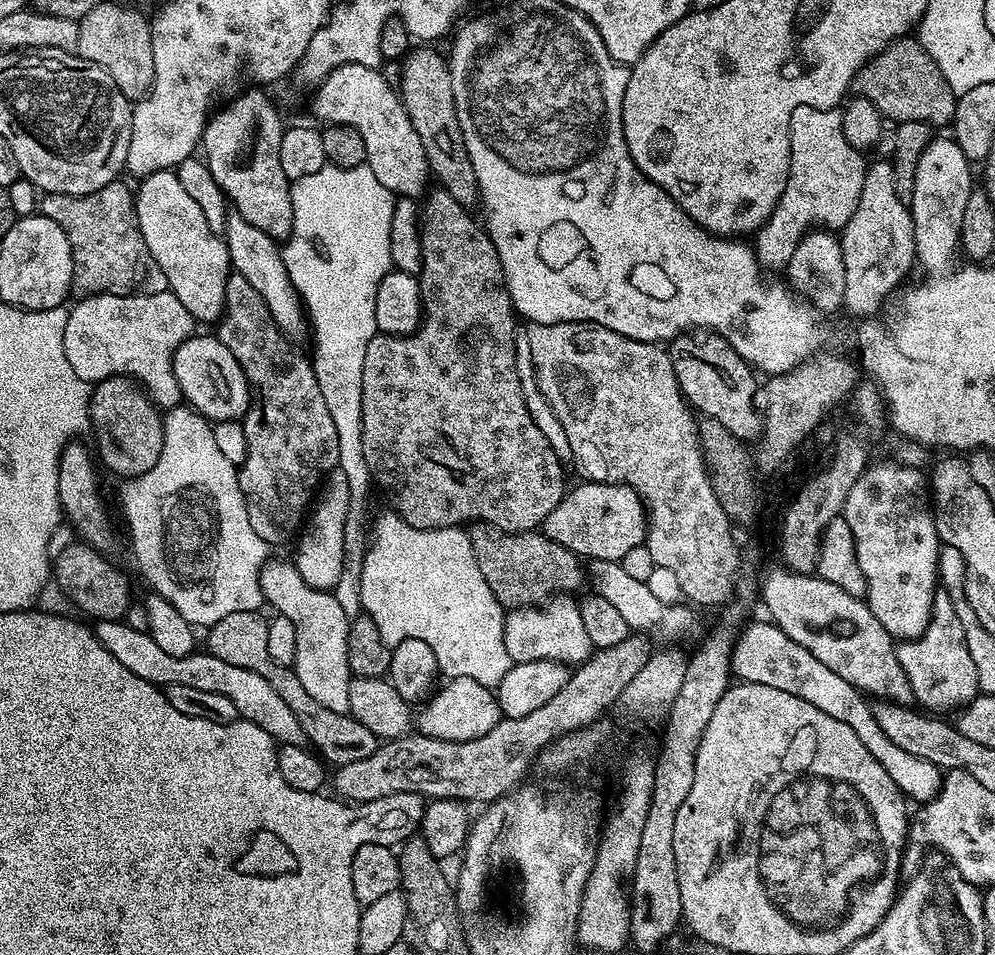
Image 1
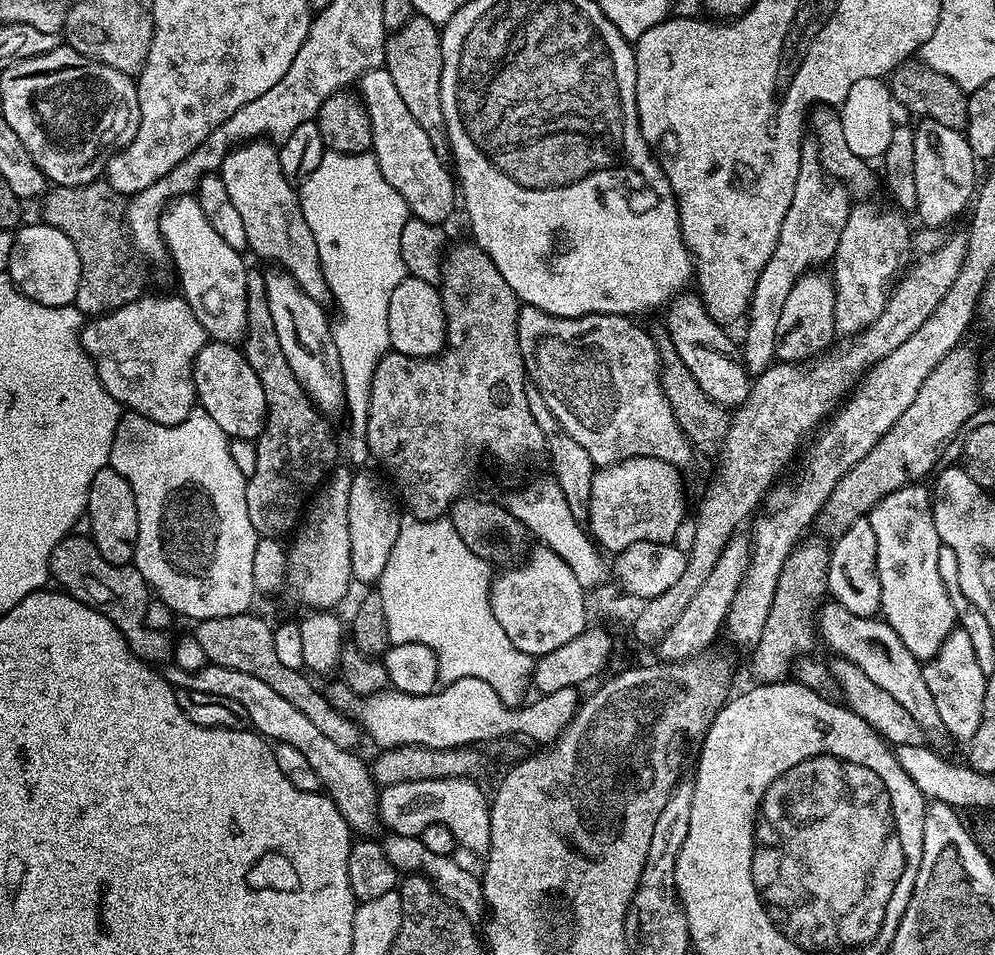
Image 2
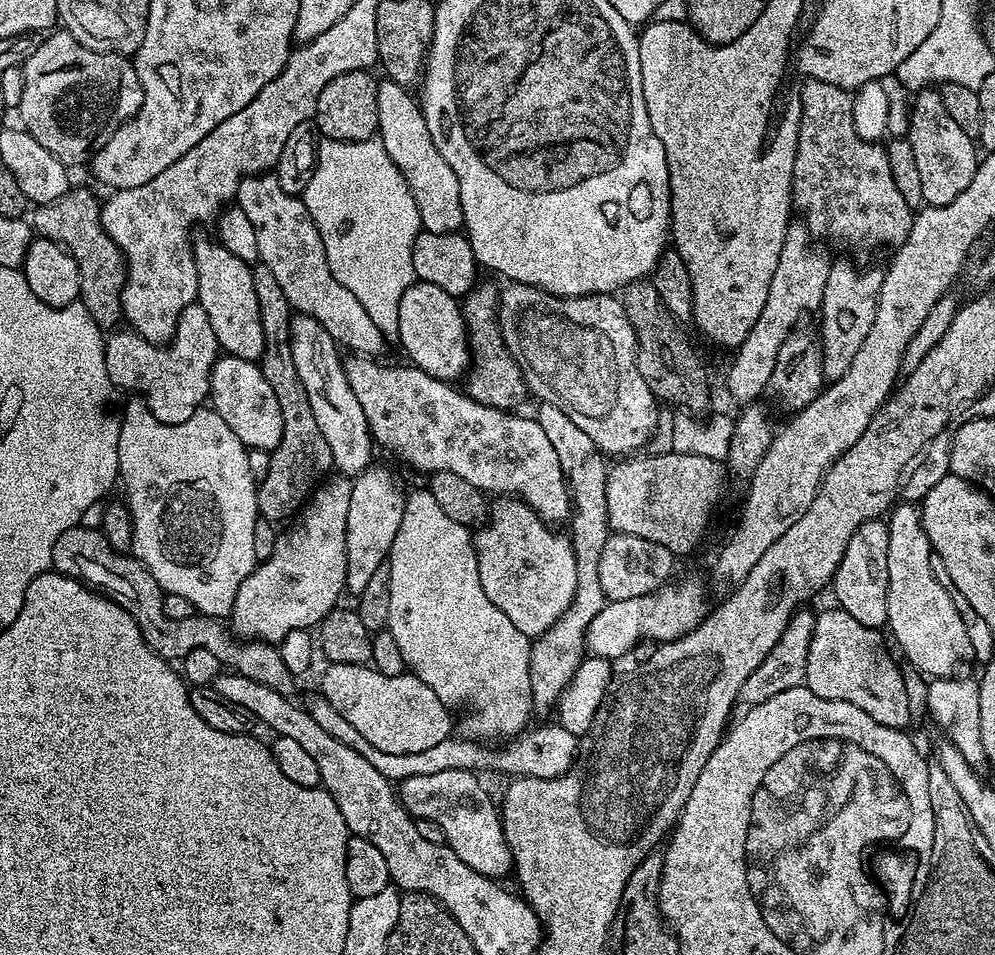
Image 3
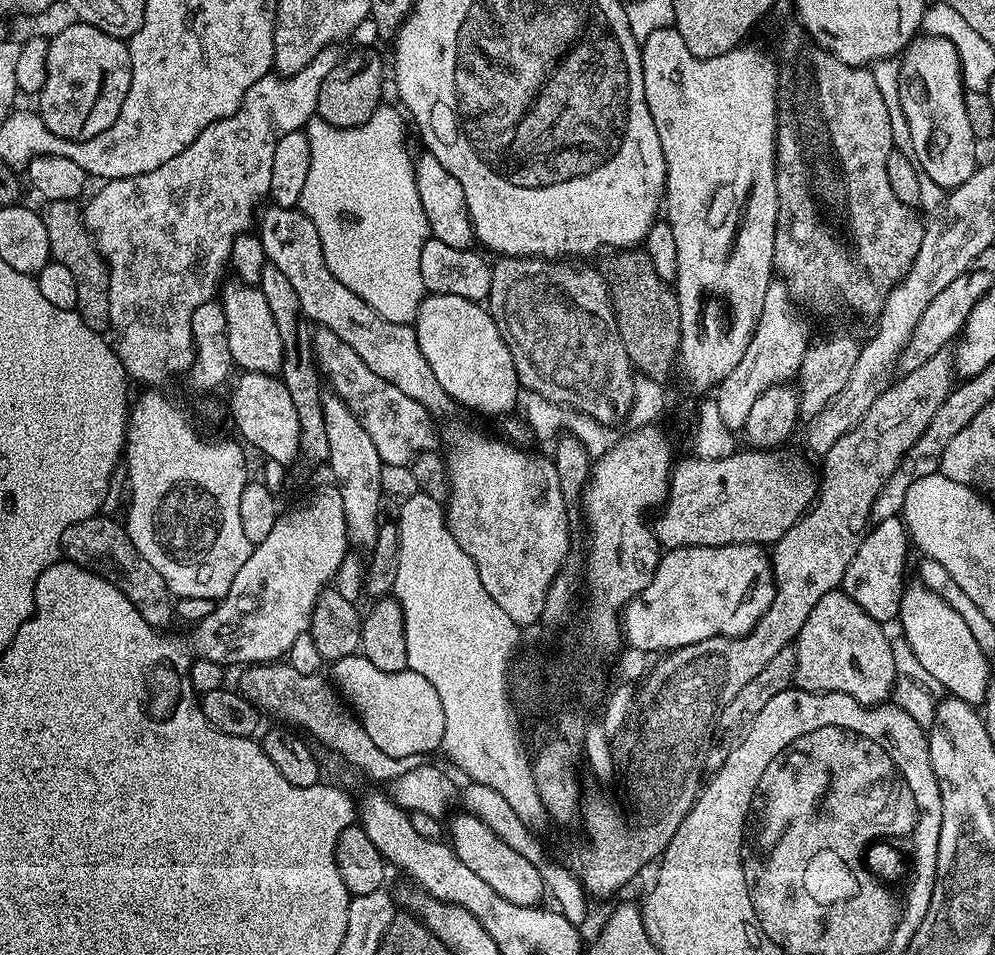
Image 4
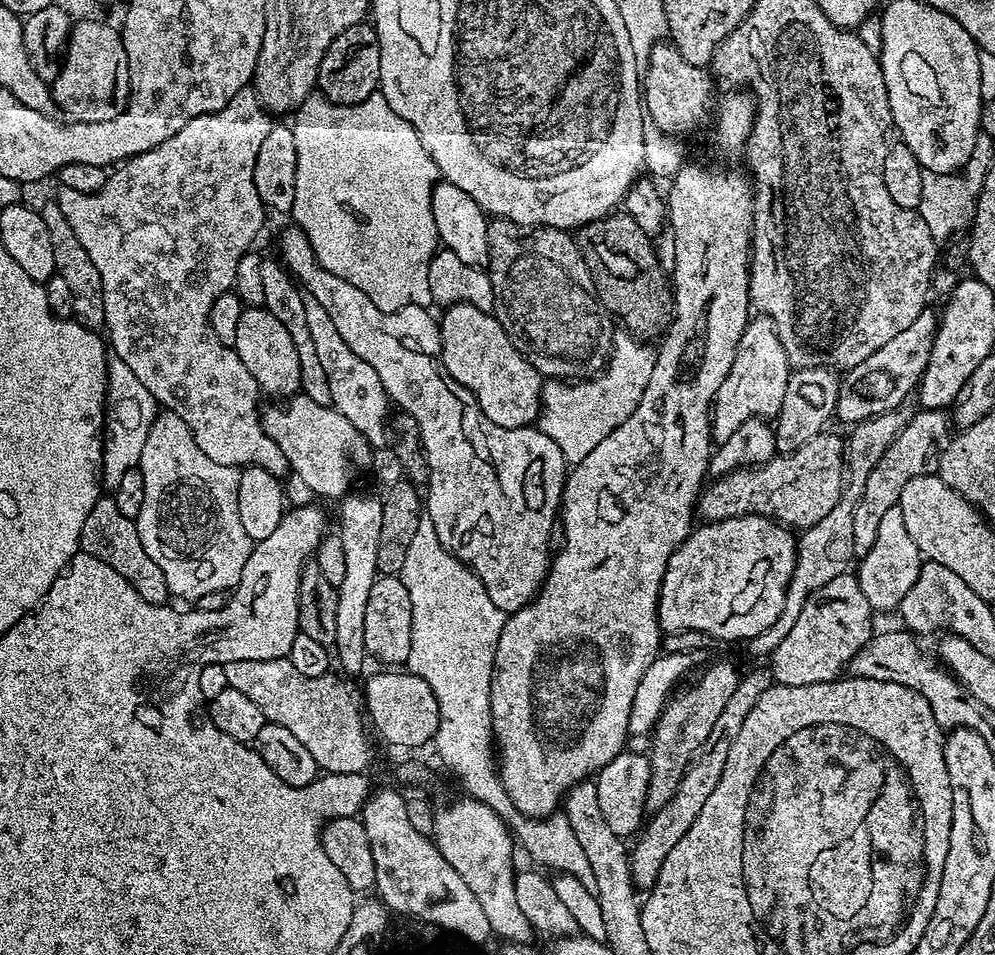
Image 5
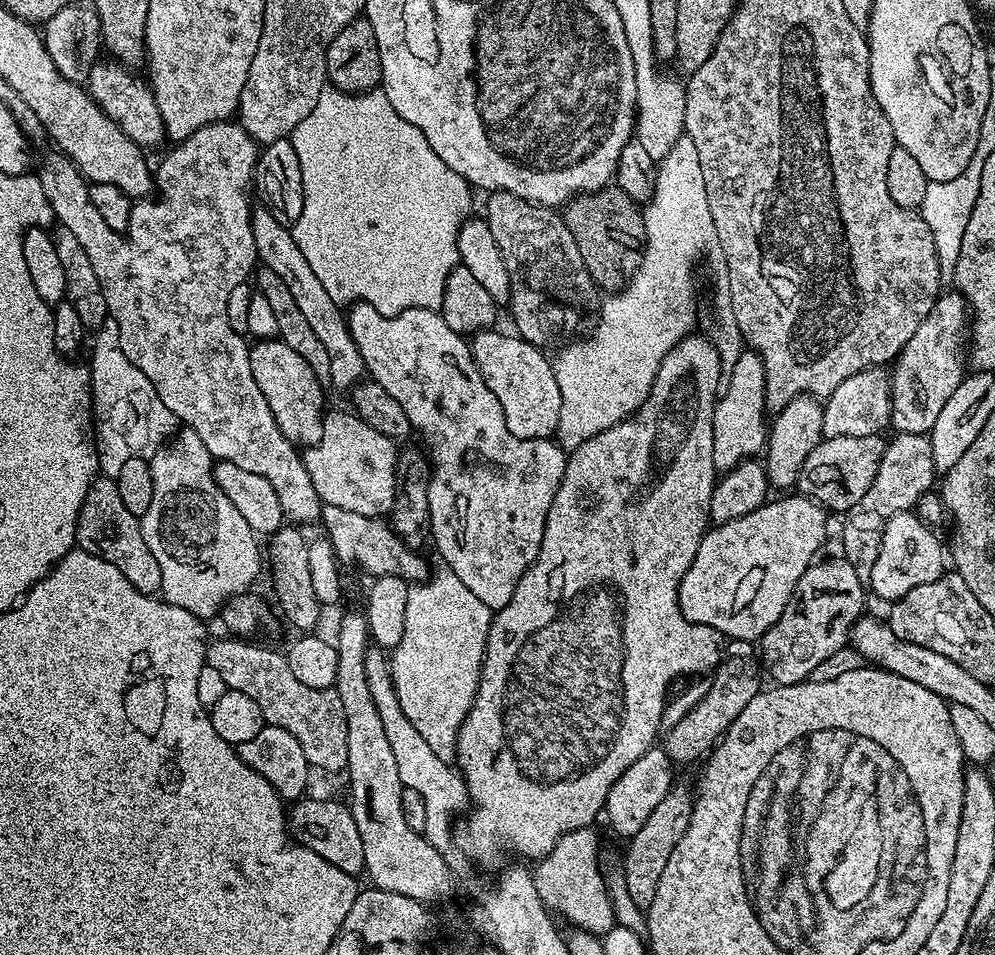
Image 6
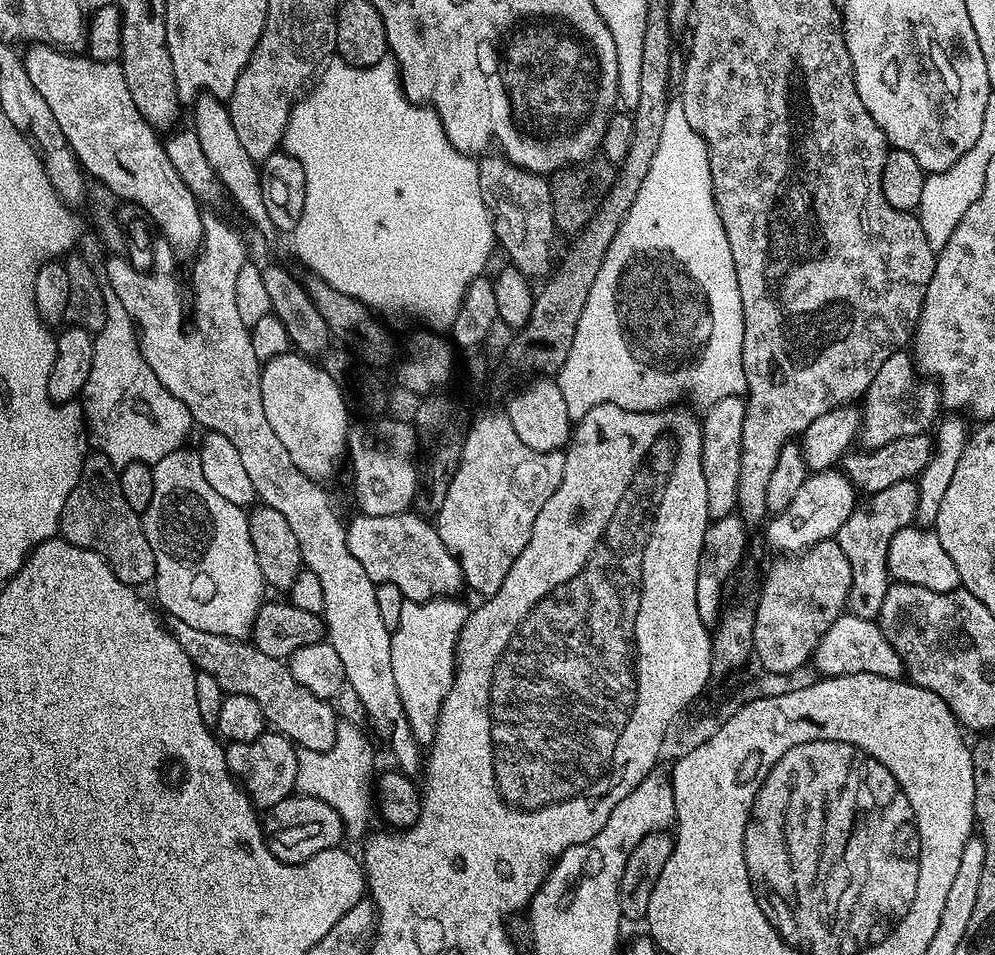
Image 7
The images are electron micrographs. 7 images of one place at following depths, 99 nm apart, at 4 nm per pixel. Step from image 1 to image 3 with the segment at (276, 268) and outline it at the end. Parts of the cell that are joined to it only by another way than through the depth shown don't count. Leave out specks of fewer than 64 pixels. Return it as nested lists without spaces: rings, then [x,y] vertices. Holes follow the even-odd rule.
[[[296,314],[292,317],[292,361],[294,370],[298,370],[302,390],[306,390],[310,410],[314,410],[314,422],[318,422],[318,430],[322,430],[322,438],[326,438],[326,446],[330,446],[333,469],[351,478],[357,477],[360,472],[366,471],[374,460],[372,430],[366,422],[366,414],[362,414],[362,405],[358,403],[358,397],[354,395],[354,390],[350,390],[350,382],[346,382],[341,349],[336,340],[330,338],[330,334],[326,334],[324,327],[313,316]]]

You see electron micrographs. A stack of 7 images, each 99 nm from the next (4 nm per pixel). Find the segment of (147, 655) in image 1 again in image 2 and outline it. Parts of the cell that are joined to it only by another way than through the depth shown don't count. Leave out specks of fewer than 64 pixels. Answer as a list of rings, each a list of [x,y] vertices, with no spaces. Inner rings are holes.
[[[211,662],[199,668],[196,672],[184,672],[181,668],[169,666],[163,669],[162,675],[169,684],[176,688],[189,688],[202,690],[202,694],[222,694],[222,698],[231,698],[239,702],[246,710],[249,725],[259,735],[276,744],[289,744],[294,746],[310,762],[314,774],[318,774],[321,789],[334,801],[338,810],[344,816],[349,829],[360,834],[368,834],[372,827],[378,824],[378,785],[372,779],[367,763],[356,757],[355,751],[340,746],[334,746],[302,710],[297,710],[282,694],[276,693],[273,688],[266,686],[254,674],[242,674],[242,670],[230,670],[226,666],[218,666]]]

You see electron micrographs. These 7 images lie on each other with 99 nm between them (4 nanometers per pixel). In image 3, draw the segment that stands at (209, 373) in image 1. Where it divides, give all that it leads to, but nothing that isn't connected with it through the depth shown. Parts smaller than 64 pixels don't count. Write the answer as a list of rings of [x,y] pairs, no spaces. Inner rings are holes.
[[[224,354],[216,359],[208,377],[210,378],[208,390],[211,407],[216,409],[219,416],[226,422],[226,426],[230,426],[230,430],[234,430],[234,434],[238,434],[238,438],[244,443],[245,448],[249,450],[276,448],[282,438],[282,406],[278,406],[278,398],[275,397],[270,382],[266,382],[266,378],[260,373],[259,363]]]

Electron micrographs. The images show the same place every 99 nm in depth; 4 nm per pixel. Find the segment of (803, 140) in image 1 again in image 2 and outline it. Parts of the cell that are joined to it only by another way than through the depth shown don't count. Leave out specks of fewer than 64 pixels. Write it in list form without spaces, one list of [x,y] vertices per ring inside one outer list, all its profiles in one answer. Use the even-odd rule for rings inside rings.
[[[805,139],[800,145],[800,169],[794,186],[794,202],[790,202],[790,210],[786,210],[786,218],[782,218],[778,246],[774,246],[774,254],[770,254],[770,262],[766,262],[754,286],[744,344],[742,340],[744,365],[749,373],[765,372],[776,360],[776,331],[782,302],[790,290],[794,290],[794,282],[805,272],[819,269],[831,261],[838,250],[838,238],[842,238],[842,229],[846,226],[853,203],[848,189],[840,181],[832,179],[821,166],[820,149],[816,147],[815,139]]]

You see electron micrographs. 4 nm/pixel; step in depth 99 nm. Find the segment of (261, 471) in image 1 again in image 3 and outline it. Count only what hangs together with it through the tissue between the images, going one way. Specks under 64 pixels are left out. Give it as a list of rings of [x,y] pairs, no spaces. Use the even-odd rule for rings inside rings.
[[[257,263],[252,268],[254,278],[254,294],[258,294],[258,310],[262,318],[264,331],[264,355],[258,363],[260,373],[270,382],[278,406],[282,406],[282,438],[278,446],[271,449],[269,470],[264,480],[259,481],[256,490],[256,511],[261,521],[287,521],[300,512],[302,505],[318,485],[333,471],[330,446],[326,446],[326,438],[322,438],[322,430],[318,430],[318,422],[314,422],[314,410],[310,410],[310,402],[306,398],[306,390],[302,390],[302,382],[298,378],[298,370],[294,370],[292,361],[292,303],[282,294],[282,286],[274,279],[274,274],[265,264]]]

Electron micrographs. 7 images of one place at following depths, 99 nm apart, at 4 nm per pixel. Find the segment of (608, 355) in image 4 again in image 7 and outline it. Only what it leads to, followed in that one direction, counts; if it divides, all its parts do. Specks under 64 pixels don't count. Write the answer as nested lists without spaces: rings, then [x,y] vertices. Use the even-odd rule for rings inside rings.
[[[484,154],[476,165],[476,177],[492,220],[492,235],[495,243],[504,247],[511,267],[517,268],[523,276],[544,278],[553,271],[552,235],[558,229],[552,213],[552,186],[539,172],[528,172],[511,164],[499,154]]]

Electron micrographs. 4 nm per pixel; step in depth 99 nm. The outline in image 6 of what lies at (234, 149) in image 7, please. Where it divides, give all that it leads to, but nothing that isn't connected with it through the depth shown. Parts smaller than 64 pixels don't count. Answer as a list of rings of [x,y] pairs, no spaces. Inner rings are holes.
[[[256,206],[252,210],[252,233],[257,261],[263,267],[274,270],[274,274],[278,274],[282,282],[286,282],[290,295],[305,316],[310,330],[314,330],[314,335],[320,339],[322,347],[326,349],[326,354],[330,357],[331,387],[345,388],[345,390],[355,388],[366,376],[362,354],[350,334],[341,305],[336,304],[334,298],[330,298],[330,294],[326,294],[326,286],[322,286],[314,270],[310,270],[310,262],[306,262],[302,250],[298,250],[298,242],[294,242],[291,227],[278,222],[278,218],[274,218],[274,214],[270,214],[268,208]]]

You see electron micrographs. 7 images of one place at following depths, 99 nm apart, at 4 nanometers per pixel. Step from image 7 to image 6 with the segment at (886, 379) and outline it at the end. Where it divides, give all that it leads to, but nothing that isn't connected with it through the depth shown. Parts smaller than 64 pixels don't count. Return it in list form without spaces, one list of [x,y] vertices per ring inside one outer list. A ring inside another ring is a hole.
[[[955,290],[941,291],[922,326],[914,330],[910,342],[901,350],[890,368],[892,377],[892,423],[896,432],[931,433],[942,406],[958,390],[966,375],[966,333],[970,313],[964,295]]]

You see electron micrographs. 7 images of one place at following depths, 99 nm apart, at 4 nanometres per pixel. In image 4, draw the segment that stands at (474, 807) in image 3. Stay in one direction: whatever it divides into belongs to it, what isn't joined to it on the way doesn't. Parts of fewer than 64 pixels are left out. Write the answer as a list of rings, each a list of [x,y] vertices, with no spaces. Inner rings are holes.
[[[465,811],[459,815],[453,818],[452,828],[450,824],[450,847],[458,854],[458,858],[462,858],[462,862],[466,862],[466,866],[470,866],[470,870],[482,878],[482,882],[487,882],[496,893],[502,894],[506,902],[514,902],[514,906],[537,907],[543,901],[540,899],[546,896],[539,867],[531,865],[518,851],[506,846],[498,834],[494,834],[476,816]]]

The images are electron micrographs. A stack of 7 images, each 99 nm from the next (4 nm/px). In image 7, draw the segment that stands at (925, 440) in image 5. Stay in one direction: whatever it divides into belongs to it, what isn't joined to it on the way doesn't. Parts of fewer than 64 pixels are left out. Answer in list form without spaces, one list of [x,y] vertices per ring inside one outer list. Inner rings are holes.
[[[915,479],[903,480],[886,490],[871,493],[865,499],[868,501],[865,504],[863,501],[856,507],[839,530],[840,545],[852,567],[852,585],[848,602],[854,609],[855,615],[867,620],[876,620],[879,617],[882,601],[886,599],[886,590],[890,583],[888,547],[892,536],[915,521],[918,506],[916,483]]]

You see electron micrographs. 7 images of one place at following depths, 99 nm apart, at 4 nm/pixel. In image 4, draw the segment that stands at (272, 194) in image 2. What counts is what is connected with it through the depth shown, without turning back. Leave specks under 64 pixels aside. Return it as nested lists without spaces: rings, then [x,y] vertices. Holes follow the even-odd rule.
[[[277,204],[265,207],[258,216],[258,235],[262,242],[262,250],[268,263],[278,266],[282,274],[286,274],[290,286],[294,286],[294,294],[298,294],[300,310],[313,325],[334,330],[378,378],[386,378],[402,394],[410,394],[414,402],[422,402],[429,412],[439,414],[450,407],[448,395],[438,386],[438,378],[434,378],[434,370],[426,362],[422,350],[416,341],[416,329],[412,324],[395,324],[382,318],[358,294],[346,290],[324,261],[322,254],[322,238],[318,238],[318,230],[310,218],[301,212],[299,207],[283,208]]]

